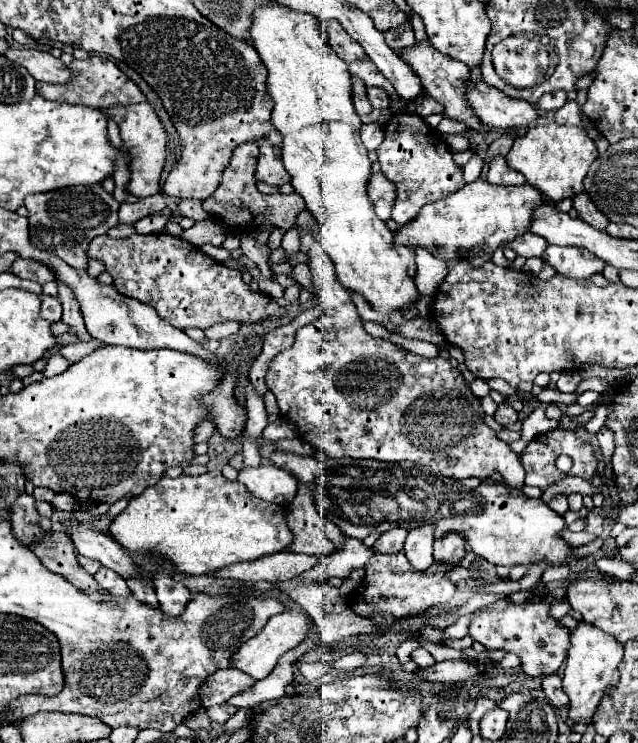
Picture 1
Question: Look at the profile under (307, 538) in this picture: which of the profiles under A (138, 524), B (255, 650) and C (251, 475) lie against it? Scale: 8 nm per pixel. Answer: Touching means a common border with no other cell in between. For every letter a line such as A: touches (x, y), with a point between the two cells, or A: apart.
A: touches (289, 528)
B: apart
C: touches (295, 493)

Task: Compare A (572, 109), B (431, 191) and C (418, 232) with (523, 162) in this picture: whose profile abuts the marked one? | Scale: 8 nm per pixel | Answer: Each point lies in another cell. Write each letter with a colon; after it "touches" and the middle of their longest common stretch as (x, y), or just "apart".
A: touches (565, 124)
B: apart
C: touches (537, 188)

